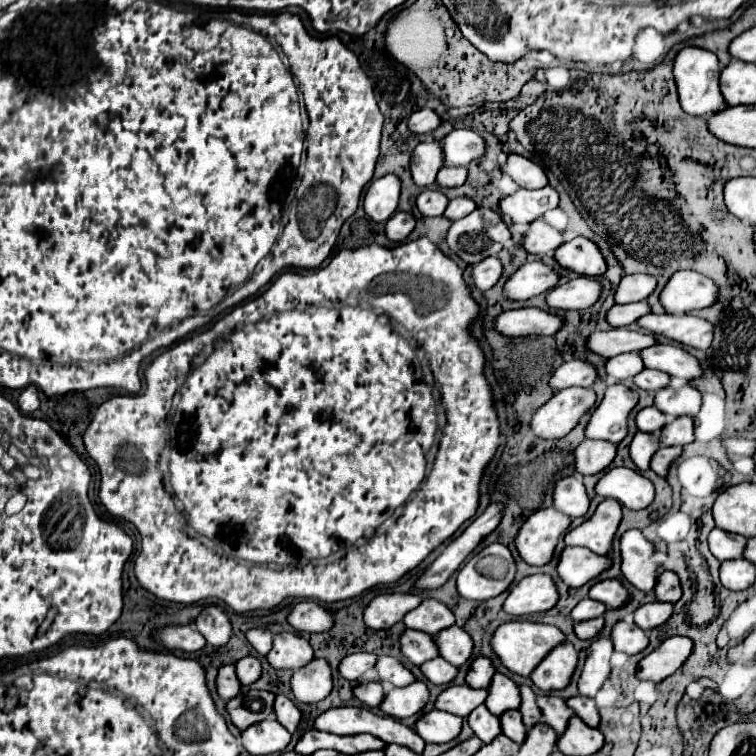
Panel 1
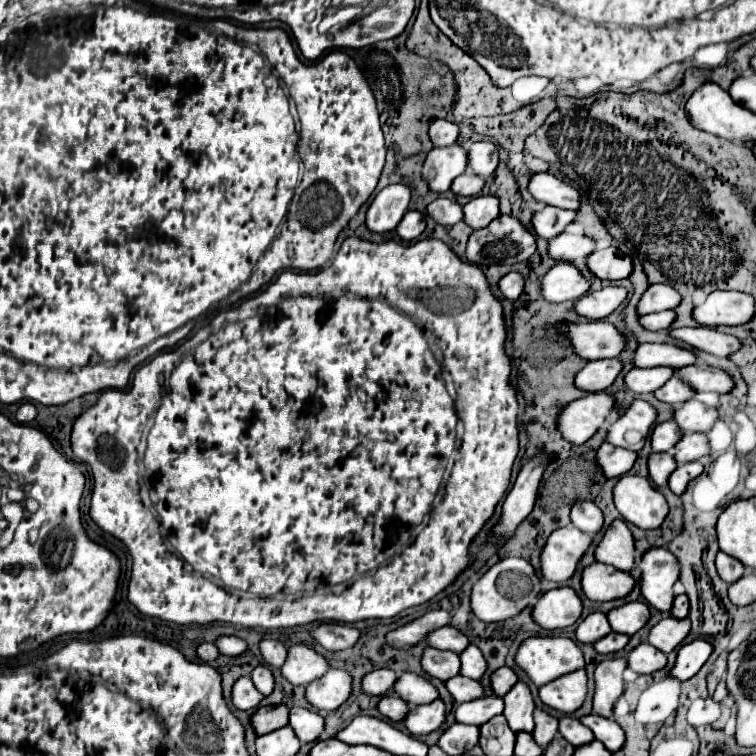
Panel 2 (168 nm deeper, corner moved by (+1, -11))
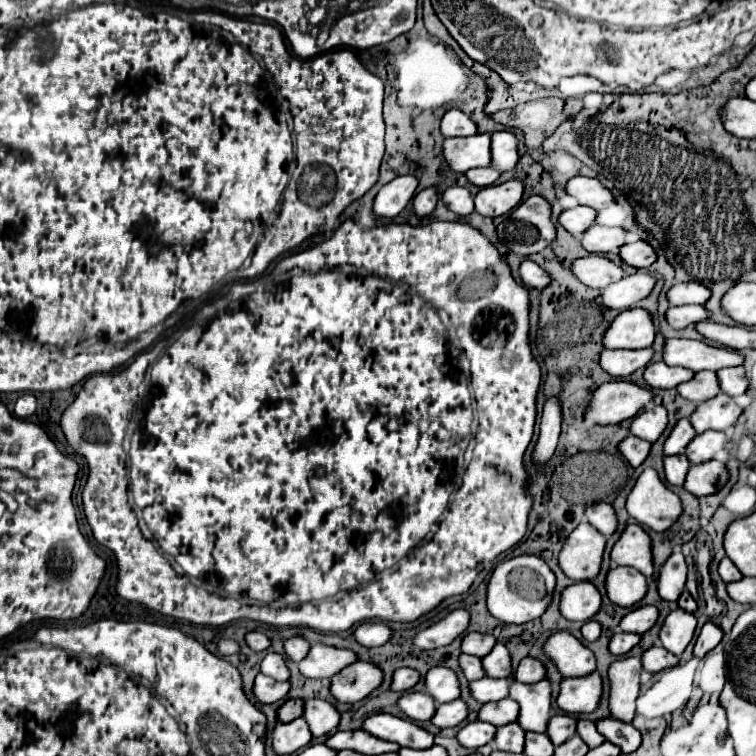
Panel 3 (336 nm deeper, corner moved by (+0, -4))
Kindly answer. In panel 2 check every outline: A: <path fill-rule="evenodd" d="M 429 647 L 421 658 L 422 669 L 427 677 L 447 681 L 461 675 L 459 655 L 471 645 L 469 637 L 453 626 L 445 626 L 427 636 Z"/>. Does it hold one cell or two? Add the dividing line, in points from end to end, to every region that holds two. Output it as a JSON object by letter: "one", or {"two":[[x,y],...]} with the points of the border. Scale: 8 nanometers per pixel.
{"A":{"two":[[429,647],[451,650],[458,655]]}}

